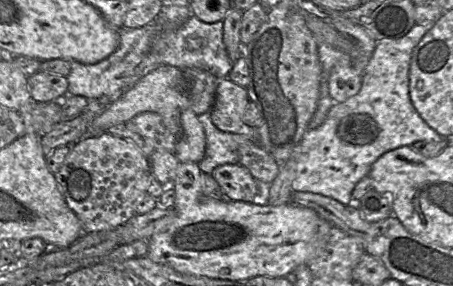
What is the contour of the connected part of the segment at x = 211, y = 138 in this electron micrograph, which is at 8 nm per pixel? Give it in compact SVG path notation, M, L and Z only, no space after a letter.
M208 113L199 115L205 135L206 150L204 158L198 163L204 174L224 164L239 163L239 147L245 142L256 141L255 129L244 124L241 133L229 133L219 130Z

